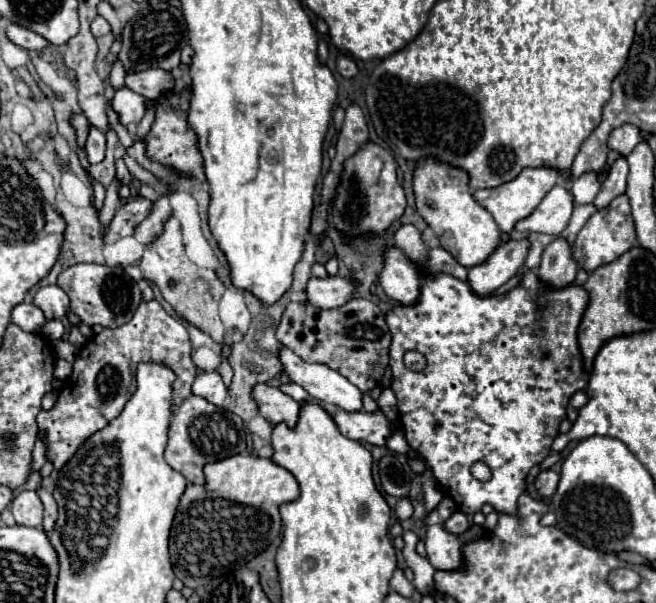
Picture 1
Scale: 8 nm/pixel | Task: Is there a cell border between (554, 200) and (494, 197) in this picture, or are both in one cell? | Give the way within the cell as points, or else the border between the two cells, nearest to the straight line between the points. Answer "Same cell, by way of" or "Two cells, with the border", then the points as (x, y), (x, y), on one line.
Two cells, with the border (514, 230), (516, 222), (522, 221), (522, 218), (529, 216), (544, 199), (544, 196), (554, 186), (562, 182)

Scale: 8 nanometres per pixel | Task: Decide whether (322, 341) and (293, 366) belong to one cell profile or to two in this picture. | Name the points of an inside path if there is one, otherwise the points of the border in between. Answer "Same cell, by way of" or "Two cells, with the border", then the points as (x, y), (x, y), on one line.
Two cells, with the border (281, 345), (290, 348), (294, 354), (297, 354), (306, 362), (326, 364), (332, 370), (336, 370), (336, 372), (348, 378), (362, 393)

